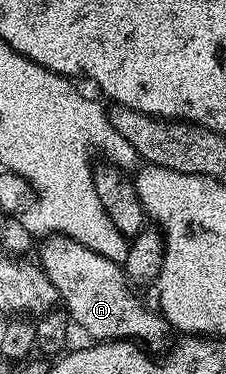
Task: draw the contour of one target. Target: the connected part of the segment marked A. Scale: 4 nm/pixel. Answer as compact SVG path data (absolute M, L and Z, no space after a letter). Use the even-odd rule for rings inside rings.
M61 235L47 236L47 241L37 246L37 260L40 262L41 269L46 273L48 279L52 281L52 286L56 287L58 300L61 308L65 309L67 317L75 326L78 325L90 336L91 342L100 341L133 341L145 347L151 354L162 355L171 348L170 333L172 326L161 312L153 313L142 302L141 296L132 288L126 279L126 270L121 264L112 259L104 259L96 251L84 247L84 243L76 243L71 237Z

